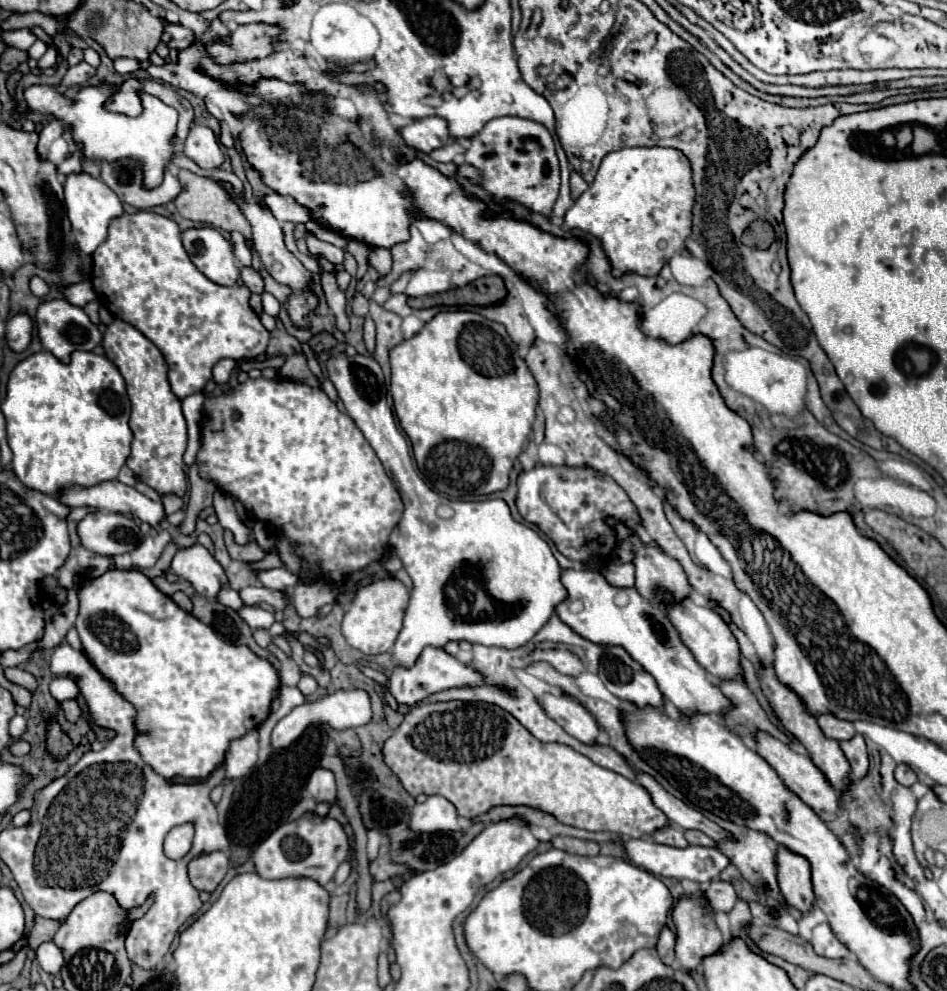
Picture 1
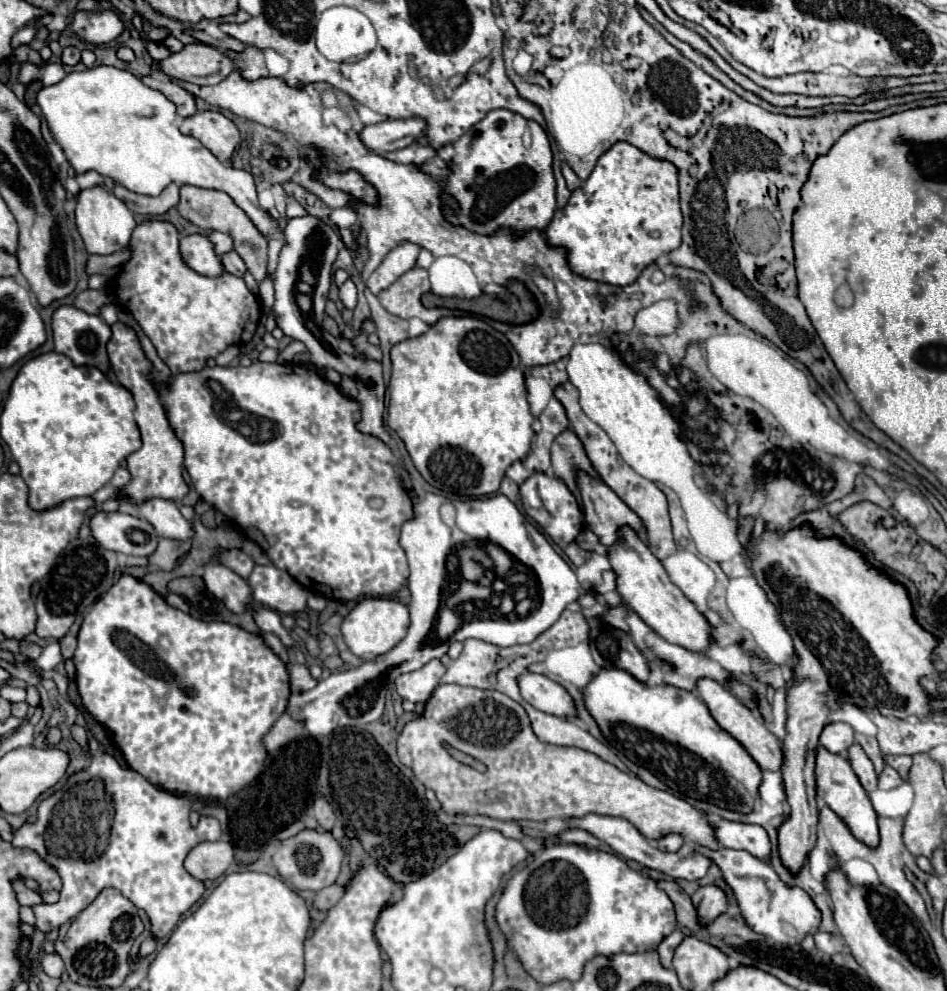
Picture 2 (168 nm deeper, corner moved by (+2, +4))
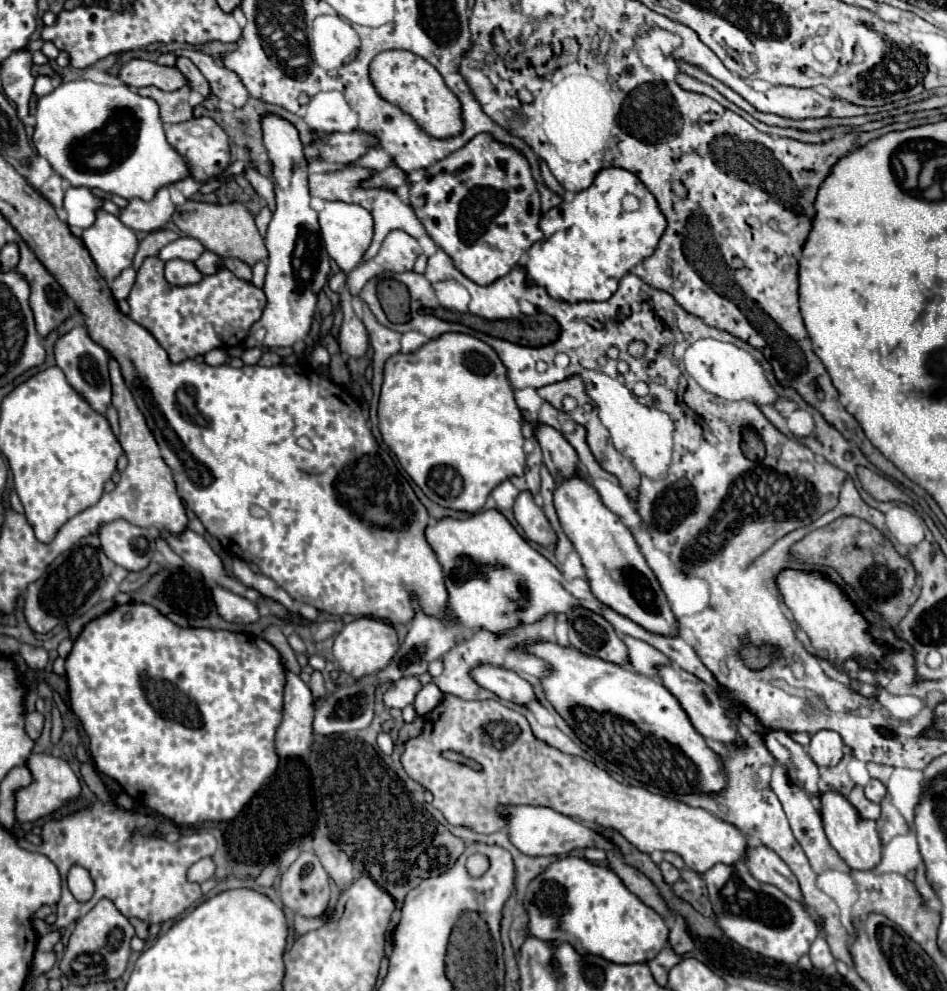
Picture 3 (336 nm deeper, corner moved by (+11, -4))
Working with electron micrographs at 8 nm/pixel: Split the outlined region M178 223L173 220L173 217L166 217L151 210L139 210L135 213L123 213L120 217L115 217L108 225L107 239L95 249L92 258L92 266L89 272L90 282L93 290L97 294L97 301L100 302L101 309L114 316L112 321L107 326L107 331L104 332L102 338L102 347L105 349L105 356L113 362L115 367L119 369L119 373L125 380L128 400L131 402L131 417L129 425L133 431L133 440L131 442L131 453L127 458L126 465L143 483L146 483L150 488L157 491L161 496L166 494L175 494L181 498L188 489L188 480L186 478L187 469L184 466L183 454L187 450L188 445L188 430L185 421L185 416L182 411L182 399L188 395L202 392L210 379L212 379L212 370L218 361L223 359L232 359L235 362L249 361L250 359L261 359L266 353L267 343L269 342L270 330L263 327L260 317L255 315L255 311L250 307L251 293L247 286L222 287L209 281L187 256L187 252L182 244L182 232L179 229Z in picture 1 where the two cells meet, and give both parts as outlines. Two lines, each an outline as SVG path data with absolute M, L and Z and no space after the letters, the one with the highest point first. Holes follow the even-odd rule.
M139 210L135 213L123 213L120 217L115 217L108 225L108 235L107 239L95 249L92 258L92 266L89 272L90 282L92 283L93 290L97 294L97 301L100 302L101 309L103 311L110 313L114 318L123 319L127 323L133 325L136 329L139 329L149 341L155 344L155 346L163 353L165 361L168 365L168 380L171 389L179 399L187 398L188 395L194 395L195 393L202 392L210 379L212 379L212 370L218 361L223 359L232 359L235 362L249 361L250 359L261 359L266 353L267 343L269 342L270 330L263 327L260 317L255 315L255 311L250 307L250 297L251 293L247 286L233 286L233 287L222 287L209 281L193 263L191 259L187 256L187 252L183 248L182 244L182 232L179 229L178 223L173 220L173 217L166 217L165 215L160 215L151 210Z
M114 318L102 338L105 356L119 369L131 402L129 425L133 431L131 453L126 465L143 483L161 496L175 494L181 498L188 489L183 454L187 450L188 430L182 411L182 399L173 393L168 380L168 365L163 353L139 329Z

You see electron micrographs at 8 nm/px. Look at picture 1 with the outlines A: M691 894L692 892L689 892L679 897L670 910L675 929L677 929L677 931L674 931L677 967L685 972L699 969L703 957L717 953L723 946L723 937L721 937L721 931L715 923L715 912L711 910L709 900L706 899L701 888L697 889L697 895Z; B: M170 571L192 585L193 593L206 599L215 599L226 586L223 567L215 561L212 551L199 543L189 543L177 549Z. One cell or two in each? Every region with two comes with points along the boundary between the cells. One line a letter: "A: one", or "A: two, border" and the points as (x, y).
A: one
B: one

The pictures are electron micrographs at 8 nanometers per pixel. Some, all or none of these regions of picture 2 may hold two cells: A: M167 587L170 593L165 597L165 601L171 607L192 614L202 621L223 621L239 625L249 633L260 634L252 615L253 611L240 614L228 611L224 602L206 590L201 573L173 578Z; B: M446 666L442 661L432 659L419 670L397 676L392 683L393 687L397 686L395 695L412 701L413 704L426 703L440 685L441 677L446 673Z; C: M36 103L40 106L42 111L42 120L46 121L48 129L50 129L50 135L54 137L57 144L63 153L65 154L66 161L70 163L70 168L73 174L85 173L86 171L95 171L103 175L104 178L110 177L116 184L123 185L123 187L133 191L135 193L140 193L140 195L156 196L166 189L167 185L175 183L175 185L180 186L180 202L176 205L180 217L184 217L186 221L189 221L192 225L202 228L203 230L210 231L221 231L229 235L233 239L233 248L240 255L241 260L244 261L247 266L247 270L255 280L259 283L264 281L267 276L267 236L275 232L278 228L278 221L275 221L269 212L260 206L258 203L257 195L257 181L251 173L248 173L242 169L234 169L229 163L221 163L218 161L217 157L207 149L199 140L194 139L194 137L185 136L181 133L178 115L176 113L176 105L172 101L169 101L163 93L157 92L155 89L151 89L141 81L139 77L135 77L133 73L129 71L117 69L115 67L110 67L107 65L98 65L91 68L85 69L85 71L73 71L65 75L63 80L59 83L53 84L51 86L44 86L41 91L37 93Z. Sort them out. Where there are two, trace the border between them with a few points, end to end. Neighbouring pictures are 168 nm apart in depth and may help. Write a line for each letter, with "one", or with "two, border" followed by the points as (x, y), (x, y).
A: two, border (170, 593), (178, 594), (188, 604), (190, 613)
B: one
C: two, border (180, 186), (182, 184), (191, 184), (223, 190), (266, 236)

